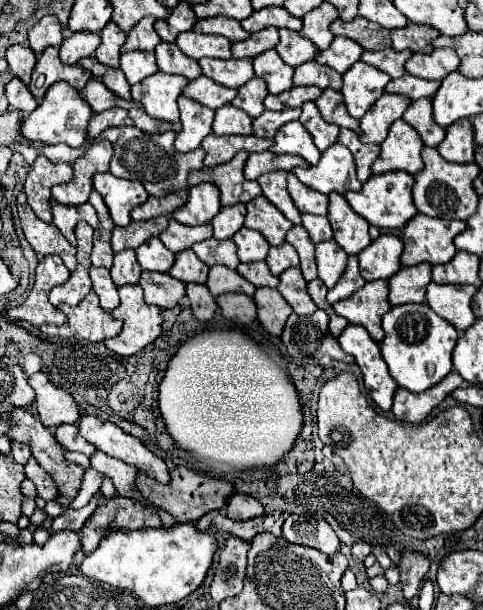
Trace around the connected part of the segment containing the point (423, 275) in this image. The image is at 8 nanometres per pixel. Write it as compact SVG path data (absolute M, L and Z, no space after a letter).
M422 262L410 268L400 268L390 280L390 294L388 300L392 306L408 304L408 302L424 302L426 300L426 286L432 282L430 264Z

